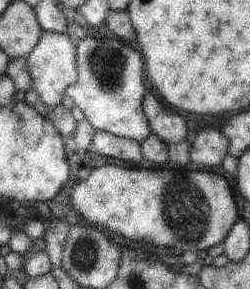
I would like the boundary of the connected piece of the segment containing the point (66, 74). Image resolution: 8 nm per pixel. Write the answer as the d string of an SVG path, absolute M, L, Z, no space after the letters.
M46 32L35 45L34 51L26 55L26 68L32 79L31 88L40 95L40 100L45 105L61 104L66 89L78 80L77 53L75 43L69 39L68 35Z

